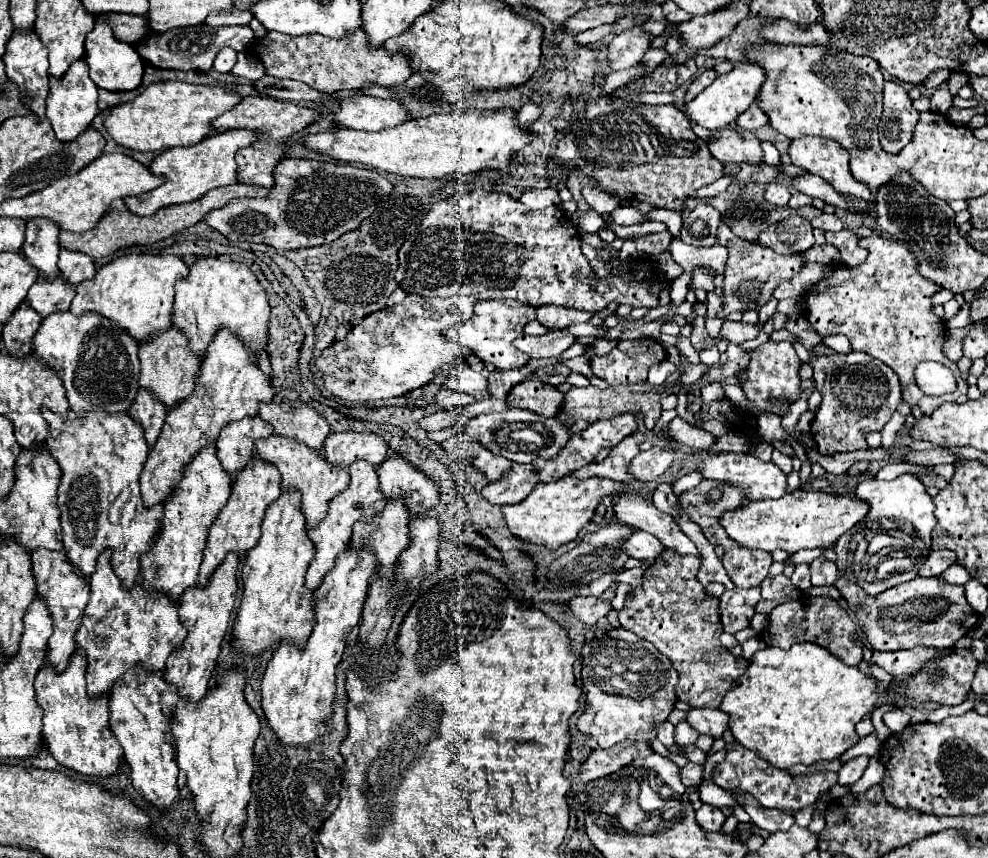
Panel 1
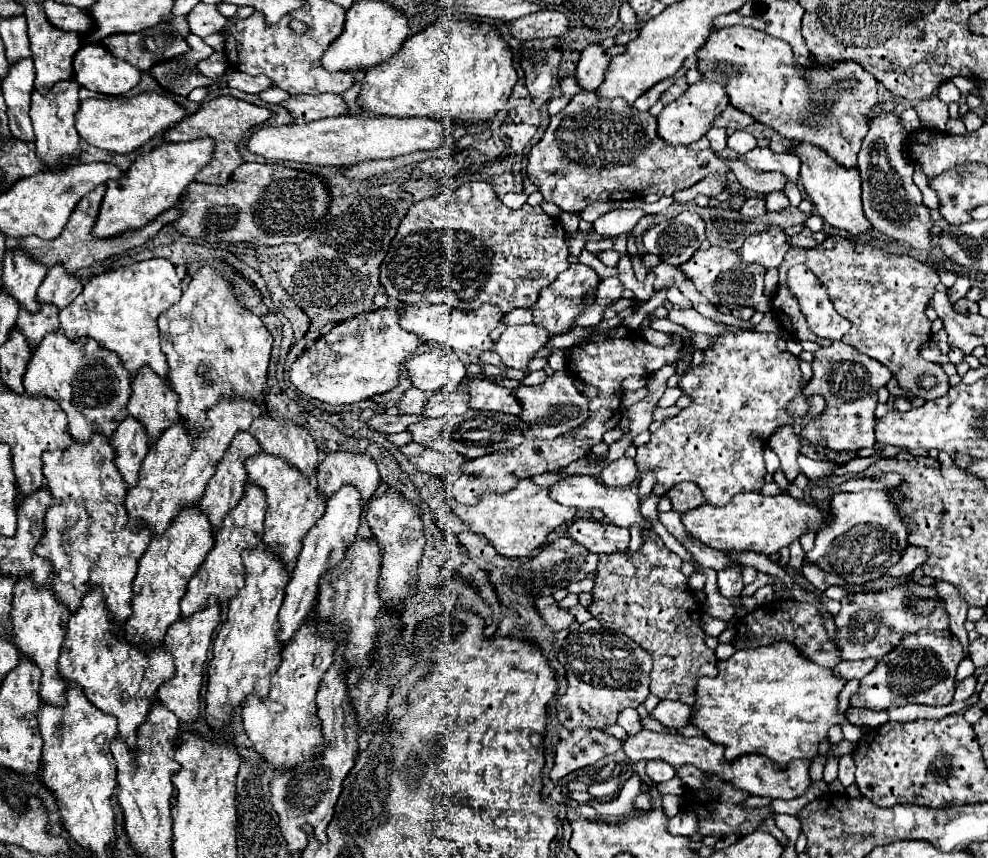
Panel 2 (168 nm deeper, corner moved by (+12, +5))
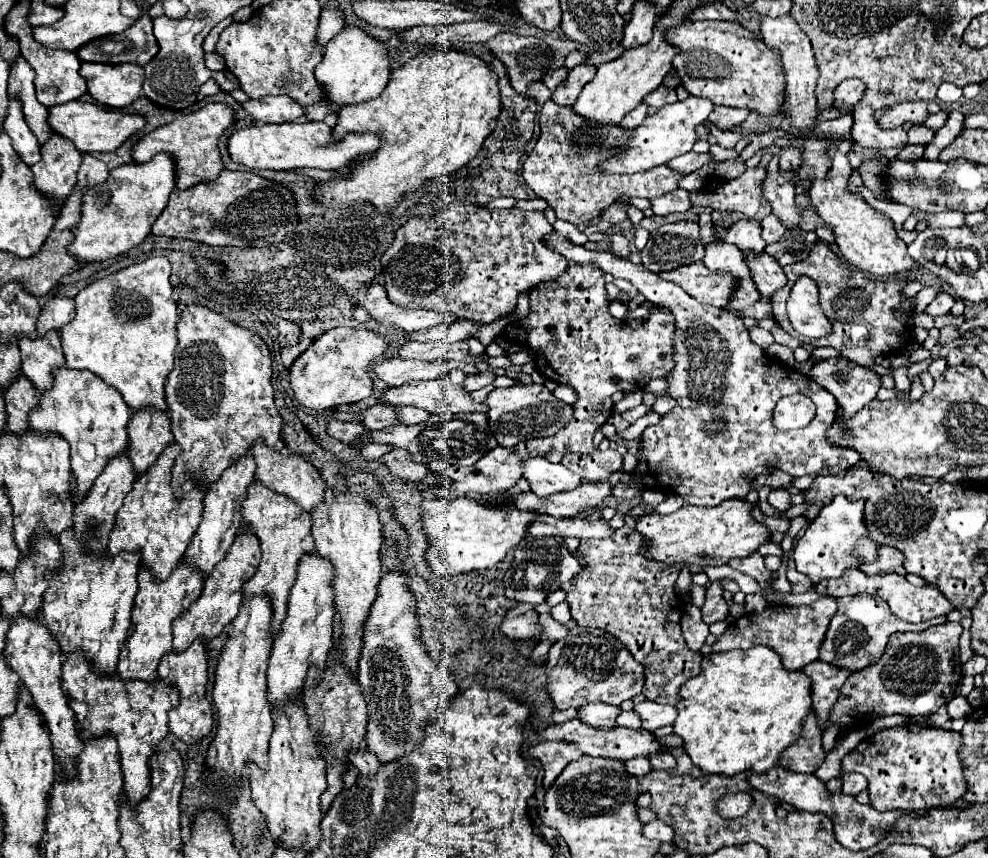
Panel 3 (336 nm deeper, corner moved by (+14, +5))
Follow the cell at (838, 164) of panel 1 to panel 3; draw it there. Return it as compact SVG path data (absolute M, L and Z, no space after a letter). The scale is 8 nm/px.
M849 140L841 144L833 156L833 164L825 180L813 180L813 186L809 190L811 204L815 212L823 218L823 222L831 228L841 254L851 266L867 270L877 278L885 278L897 272L907 272L915 266L915 260L909 256L907 244L897 236L891 218L873 210L861 194L849 192L849 178L853 174L853 168L847 158L849 148L851 148Z

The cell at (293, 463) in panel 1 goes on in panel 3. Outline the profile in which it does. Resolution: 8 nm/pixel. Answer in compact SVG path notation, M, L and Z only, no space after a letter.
M255 478L247 488L247 498L243 500L243 524L247 526L249 532L253 532L259 538L263 552L255 576L249 578L247 584L243 586L243 596L249 598L261 592L271 596L273 600L271 632L275 638L281 628L281 620L285 618L287 598L295 582L295 568L299 564L299 556L303 556L309 550L315 550L315 540L311 536L311 514L299 508L299 504L295 504L289 496L269 490Z

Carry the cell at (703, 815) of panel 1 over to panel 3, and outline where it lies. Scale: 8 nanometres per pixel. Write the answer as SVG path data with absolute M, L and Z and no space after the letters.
M653 820L653 822L645 824L643 832L649 840L659 840L659 842L673 842L673 838L675 838L673 836L675 830L671 826L667 826L663 820Z

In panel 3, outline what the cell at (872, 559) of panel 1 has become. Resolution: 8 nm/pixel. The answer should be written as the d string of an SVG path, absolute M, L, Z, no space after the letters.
M835 496L821 508L817 518L809 524L803 538L793 548L793 560L801 574L807 574L813 584L825 578L839 578L845 570L857 568L863 562L877 560L879 544L869 540L869 528L865 524L865 502L849 500L847 496Z

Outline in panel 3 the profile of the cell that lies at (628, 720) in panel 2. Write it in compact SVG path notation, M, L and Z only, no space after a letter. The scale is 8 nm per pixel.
M593 702L585 708L579 710L579 718L595 728L613 728L615 726L615 718L621 714L619 706L611 706L611 704L603 704L603 702Z

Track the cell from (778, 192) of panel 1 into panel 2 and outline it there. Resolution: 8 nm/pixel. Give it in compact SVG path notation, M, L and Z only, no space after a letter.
M753 196L745 202L745 206L741 208L741 214L747 218L747 220L753 220L757 216L763 216L765 214L765 200L759 198L759 196Z

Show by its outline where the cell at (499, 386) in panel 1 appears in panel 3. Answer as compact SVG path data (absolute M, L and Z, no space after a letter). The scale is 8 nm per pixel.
M403 406L399 408L399 420L401 424L419 424L423 420L429 420L429 412L423 410L423 408L417 408L417 406Z

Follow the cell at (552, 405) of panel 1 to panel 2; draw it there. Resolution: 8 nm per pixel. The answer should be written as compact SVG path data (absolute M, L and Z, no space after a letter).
M473 380L467 386L467 394L469 394L469 408L473 410L491 410L505 414L521 412L521 406L513 396L513 390L501 388L489 380Z

